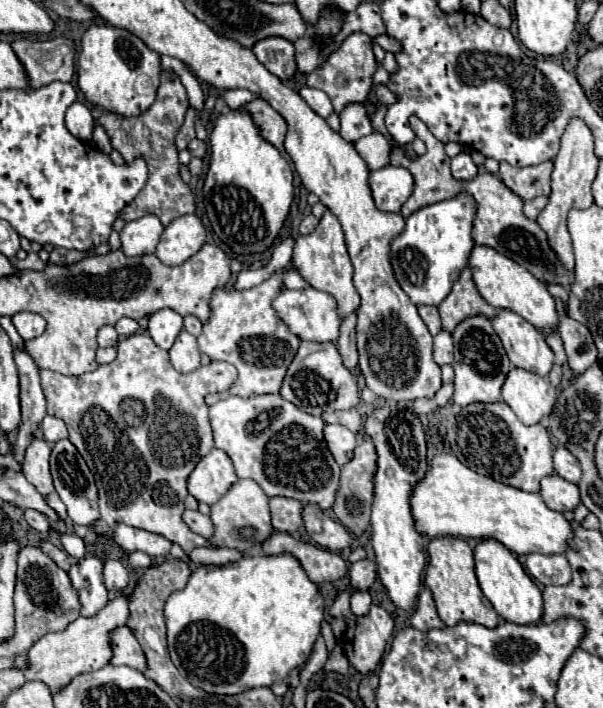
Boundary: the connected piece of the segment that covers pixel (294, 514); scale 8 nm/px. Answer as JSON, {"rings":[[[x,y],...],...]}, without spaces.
{"rings":[[[275,496],[269,502],[271,506],[271,520],[273,520],[273,528],[277,532],[289,532],[293,534],[301,524],[303,524],[303,502],[293,500],[293,498],[283,498],[283,496]]]}

